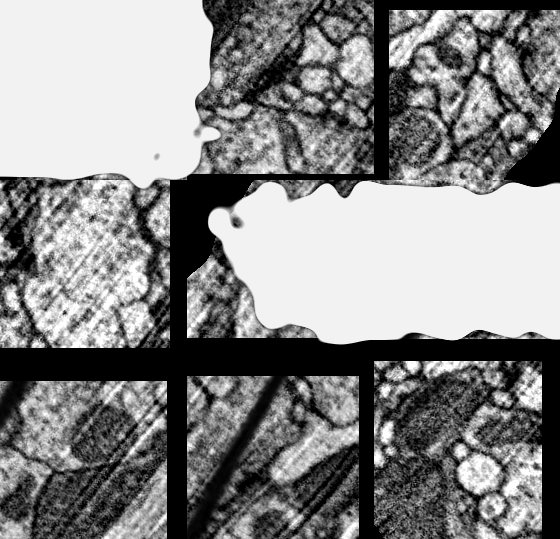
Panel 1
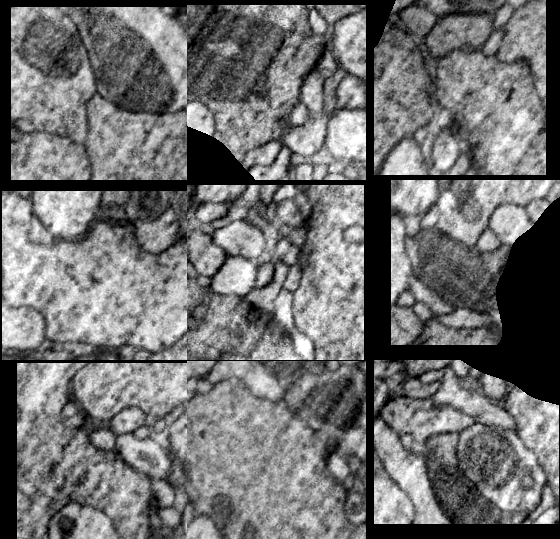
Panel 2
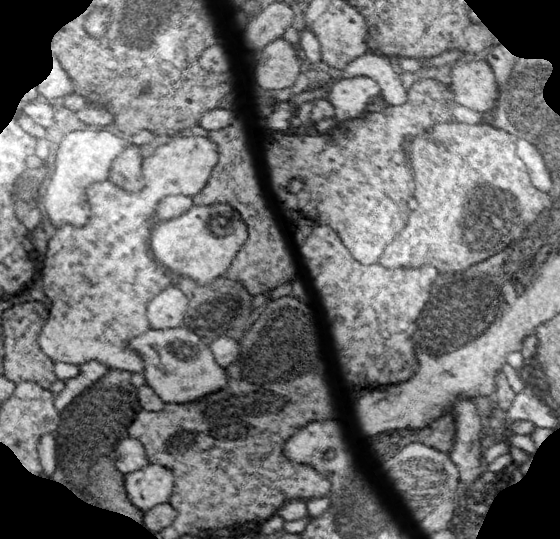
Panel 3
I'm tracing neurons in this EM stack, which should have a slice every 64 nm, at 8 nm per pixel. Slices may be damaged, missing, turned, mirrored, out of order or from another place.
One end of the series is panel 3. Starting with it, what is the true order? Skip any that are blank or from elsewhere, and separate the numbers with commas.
3, 2, 1

